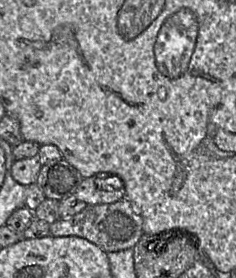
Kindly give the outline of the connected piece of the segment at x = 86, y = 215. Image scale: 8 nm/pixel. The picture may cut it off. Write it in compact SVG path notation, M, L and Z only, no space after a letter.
M121 199L108 204L87 204L78 214L51 223L49 229L50 235L53 237L81 237L109 253L133 248L144 235L142 224L142 217L135 211L131 202Z

